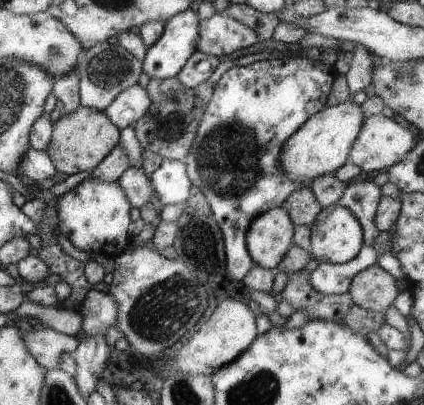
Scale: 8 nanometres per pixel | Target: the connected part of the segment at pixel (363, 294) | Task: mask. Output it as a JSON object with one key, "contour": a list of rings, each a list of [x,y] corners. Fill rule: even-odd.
{"contour":[[[378,263],[357,273],[352,278],[349,292],[356,305],[383,313],[399,295],[396,279]]]}

